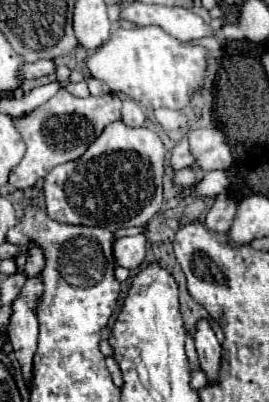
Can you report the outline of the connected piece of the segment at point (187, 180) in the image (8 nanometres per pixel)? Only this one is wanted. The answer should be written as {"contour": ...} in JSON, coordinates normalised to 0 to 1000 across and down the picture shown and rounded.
{"contour":[[[691,415],[658,425],[647,435],[643,453],[651,460],[699,463],[736,453],[729,415]]]}

